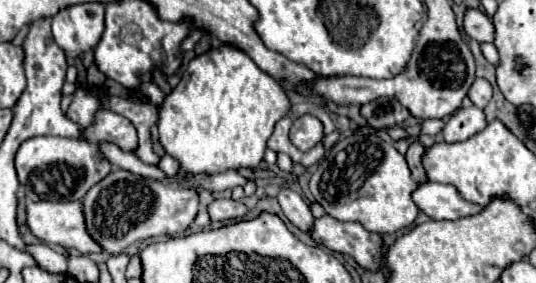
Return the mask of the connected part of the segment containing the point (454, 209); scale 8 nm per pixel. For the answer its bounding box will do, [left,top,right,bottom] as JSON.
[413,182,483,220]

